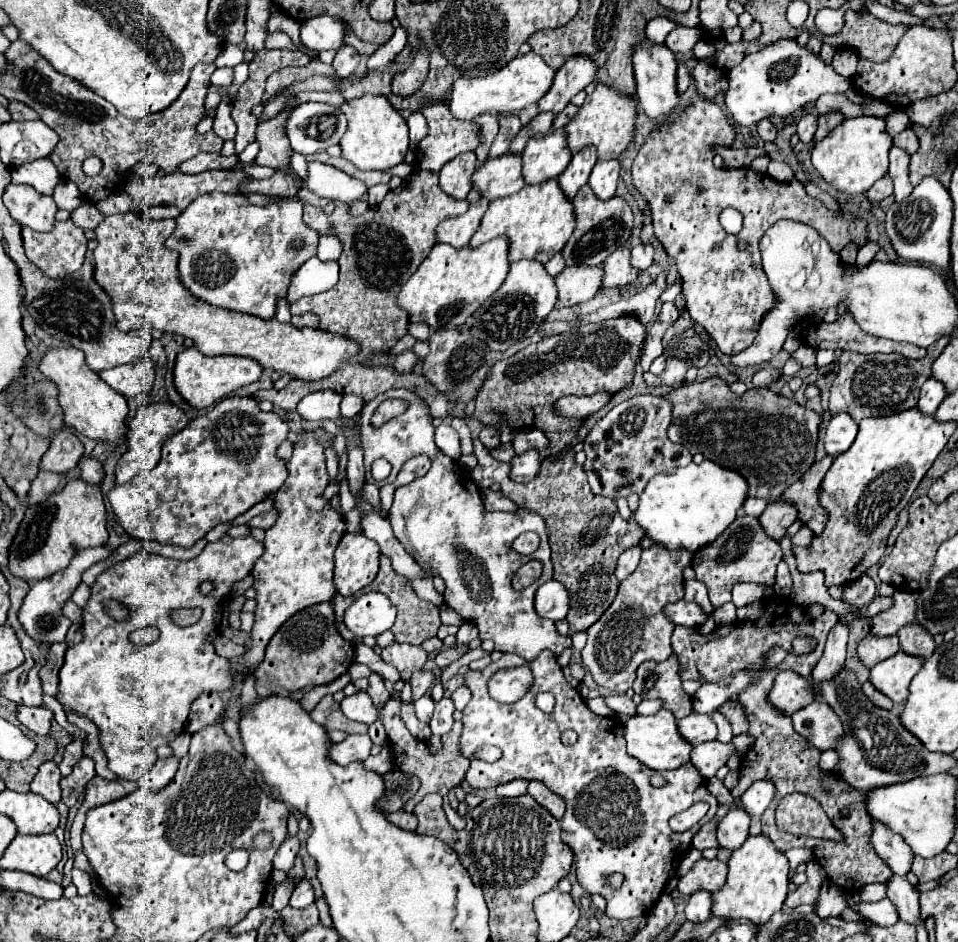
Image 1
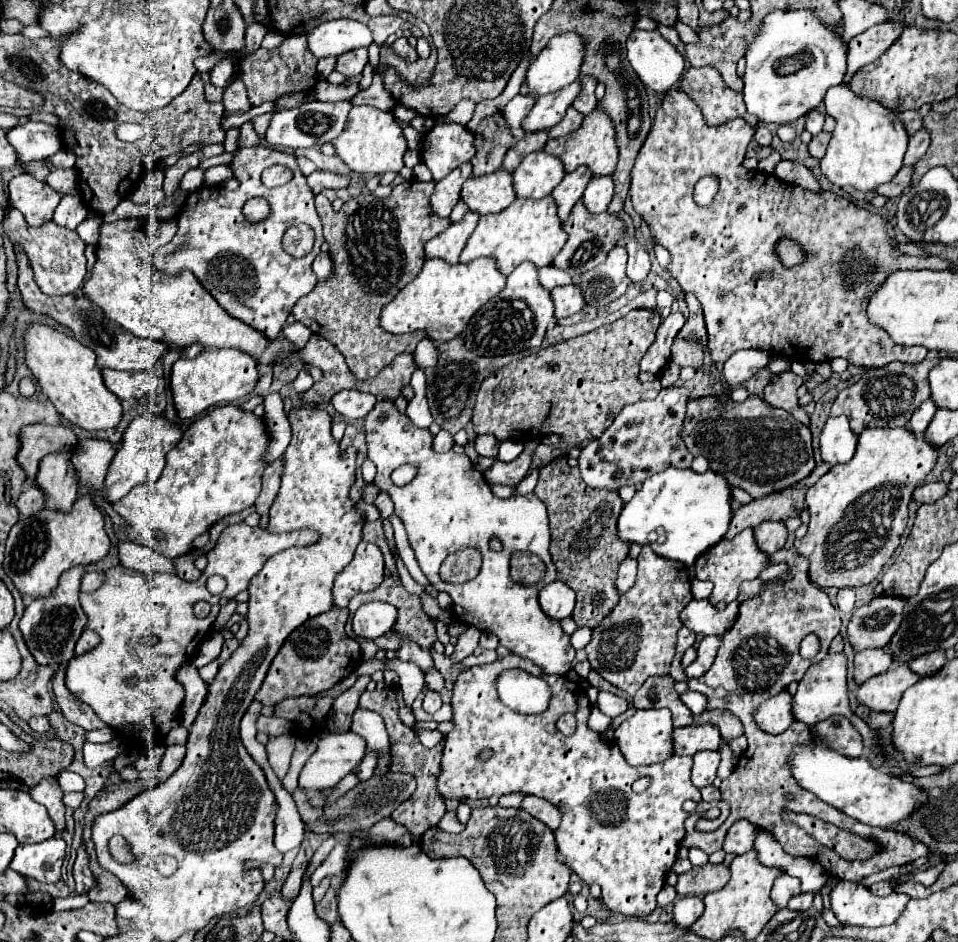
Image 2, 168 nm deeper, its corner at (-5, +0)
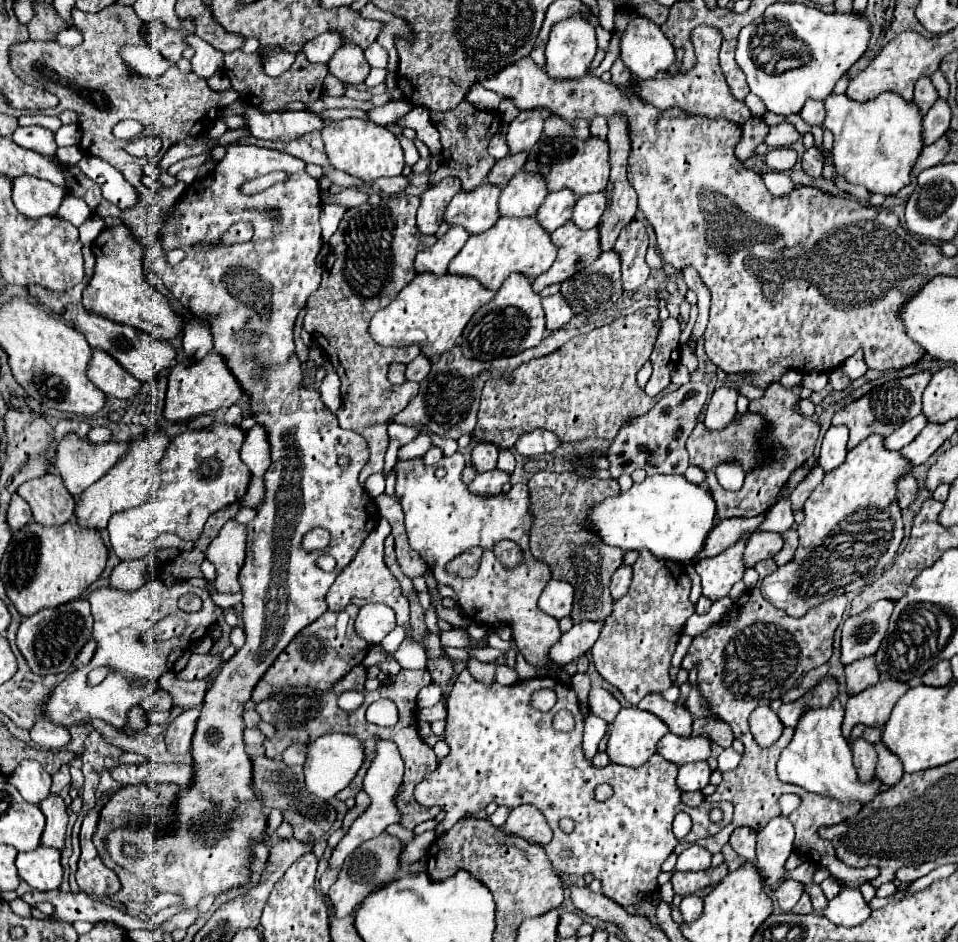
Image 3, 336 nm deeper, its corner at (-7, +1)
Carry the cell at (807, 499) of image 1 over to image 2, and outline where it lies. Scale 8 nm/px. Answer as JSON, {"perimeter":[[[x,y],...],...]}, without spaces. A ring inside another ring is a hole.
{"perimeter":[[[822,462],[816,465],[814,471],[800,481],[800,485],[792,485],[792,489],[784,489],[784,493],[772,493],[768,497],[762,499],[754,499],[750,505],[740,507],[730,521],[730,529],[726,533],[726,537],[734,537],[736,533],[740,533],[746,527],[756,527],[766,519],[774,519],[774,521],[784,521],[790,517],[800,517],[800,513],[806,509],[806,491],[828,471],[831,465]]]}

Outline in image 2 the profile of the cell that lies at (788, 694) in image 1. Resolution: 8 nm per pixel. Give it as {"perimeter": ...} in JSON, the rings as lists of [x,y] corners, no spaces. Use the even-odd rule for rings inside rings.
{"perimeter":[[[784,689],[778,695],[764,701],[754,713],[754,719],[760,725],[760,729],[764,729],[766,733],[772,733],[772,735],[786,731],[794,723],[792,699],[794,697]]]}

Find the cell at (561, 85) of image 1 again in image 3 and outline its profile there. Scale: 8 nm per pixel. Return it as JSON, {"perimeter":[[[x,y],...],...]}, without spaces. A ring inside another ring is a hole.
{"perimeter":[[[520,112],[518,118],[508,126],[506,142],[510,148],[510,154],[528,152],[542,134],[542,124],[550,116],[550,112]]]}

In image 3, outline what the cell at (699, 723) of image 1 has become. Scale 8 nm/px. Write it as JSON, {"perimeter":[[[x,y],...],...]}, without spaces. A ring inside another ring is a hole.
{"perimeter":[[[666,734],[660,738],[656,746],[656,754],[666,758],[668,762],[682,766],[688,762],[700,762],[710,758],[710,740],[702,740],[702,736],[692,736],[692,738],[682,738],[674,734]]]}

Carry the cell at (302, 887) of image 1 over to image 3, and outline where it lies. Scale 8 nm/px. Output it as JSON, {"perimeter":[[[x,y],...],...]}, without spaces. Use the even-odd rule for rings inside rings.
{"perimeter":[[[384,740],[384,742],[378,742],[376,758],[374,758],[374,762],[372,762],[372,766],[368,768],[368,774],[366,774],[366,778],[364,778],[364,792],[372,798],[372,804],[370,804],[370,808],[350,826],[348,834],[344,836],[344,840],[336,846],[336,850],[334,850],[332,858],[330,858],[330,866],[340,868],[340,866],[344,864],[346,856],[348,856],[350,852],[354,852],[354,848],[358,848],[364,840],[370,840],[370,838],[382,834],[382,832],[386,830],[386,826],[390,826],[390,824],[394,824],[394,822],[400,822],[402,814],[400,814],[400,810],[398,810],[396,804],[394,804],[394,794],[396,794],[398,786],[402,784],[402,774],[404,774],[404,762],[402,762],[402,758],[400,758],[400,752],[398,752],[396,744],[394,744],[394,742],[386,742],[386,740]]]}

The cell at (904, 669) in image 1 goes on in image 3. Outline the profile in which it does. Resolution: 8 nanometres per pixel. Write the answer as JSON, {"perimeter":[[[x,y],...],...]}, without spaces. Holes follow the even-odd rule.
{"perimeter":[[[878,680],[872,688],[852,696],[846,704],[846,716],[842,724],[842,736],[848,738],[856,724],[882,728],[890,718],[890,712],[898,698],[908,690],[906,684],[898,684],[896,680]]]}

